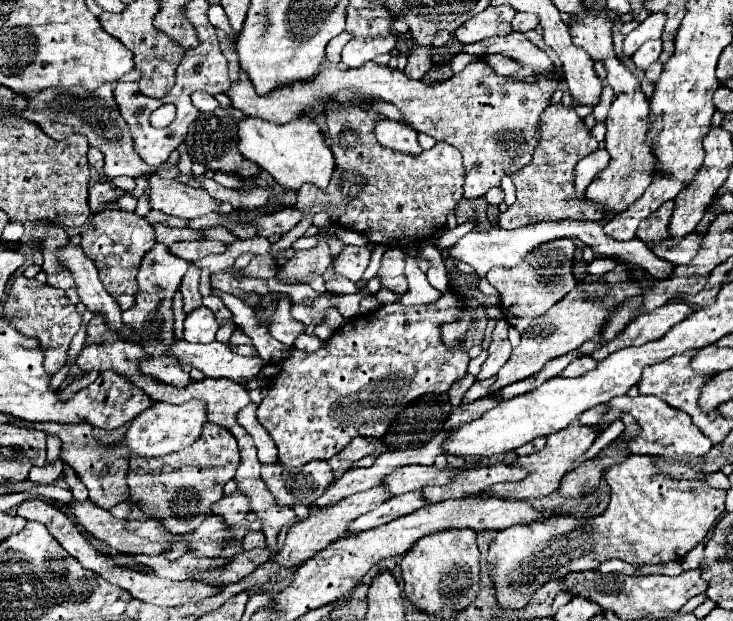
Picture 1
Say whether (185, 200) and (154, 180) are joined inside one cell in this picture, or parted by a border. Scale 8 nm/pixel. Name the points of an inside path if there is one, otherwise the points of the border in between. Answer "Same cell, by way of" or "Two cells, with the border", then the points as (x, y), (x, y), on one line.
Same cell, by way of (168, 196)

